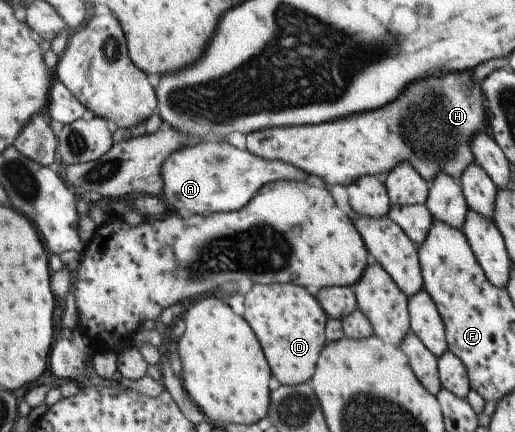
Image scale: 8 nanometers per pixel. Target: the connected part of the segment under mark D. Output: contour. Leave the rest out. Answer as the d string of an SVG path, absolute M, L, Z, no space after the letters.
M287 280L281 284L254 284L246 293L245 319L252 324L253 331L256 331L257 337L264 347L265 355L268 356L272 367L272 374L285 386L309 383L316 374L321 352L328 341L326 327L329 318L328 312L317 299L315 291Z

